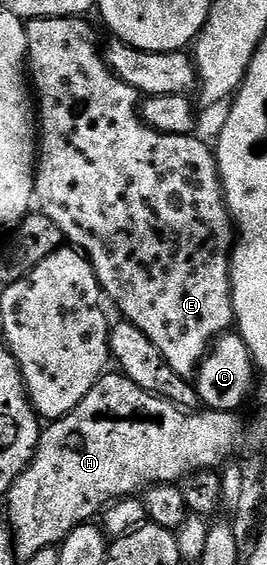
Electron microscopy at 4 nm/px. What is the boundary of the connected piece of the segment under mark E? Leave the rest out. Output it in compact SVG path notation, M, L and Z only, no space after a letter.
M47 16L27 21L26 24L26 72L38 101L38 159L34 204L39 215L50 218L50 222L58 226L69 245L75 246L88 257L100 283L101 293L116 303L117 310L124 315L121 317L127 323L138 326L138 330L142 330L142 334L146 334L146 338L150 338L150 342L158 346L162 358L170 362L176 373L192 378L207 356L208 349L236 323L232 301L232 249L237 233L234 231L232 215L228 212L228 204L224 201L224 187L216 165L216 154L209 145L207 148L199 140L199 135L162 134L145 124L140 117L140 93L134 90L134 86L126 86L126 82L122 82L122 78L118 78L110 70L110 66L104 61L101 45L96 45L96 32L86 21L87 19L79 16Z

